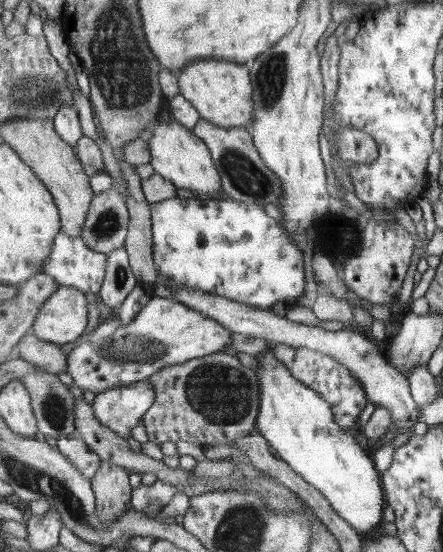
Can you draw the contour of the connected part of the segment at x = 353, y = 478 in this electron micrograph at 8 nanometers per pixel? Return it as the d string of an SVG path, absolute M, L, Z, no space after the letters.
M266 349L257 355L258 379L261 384L261 407L257 418L257 428L269 444L278 451L280 458L290 465L300 476L303 476L310 484L322 491L332 503L336 512L346 519L346 522L361 536L369 534L370 530L378 528L382 516L382 504L385 494L380 488L378 472L374 470L372 459L368 458L357 436L347 432L335 421L333 405L326 400L321 393L316 392L309 385L294 378L292 372L277 357L273 349Z

